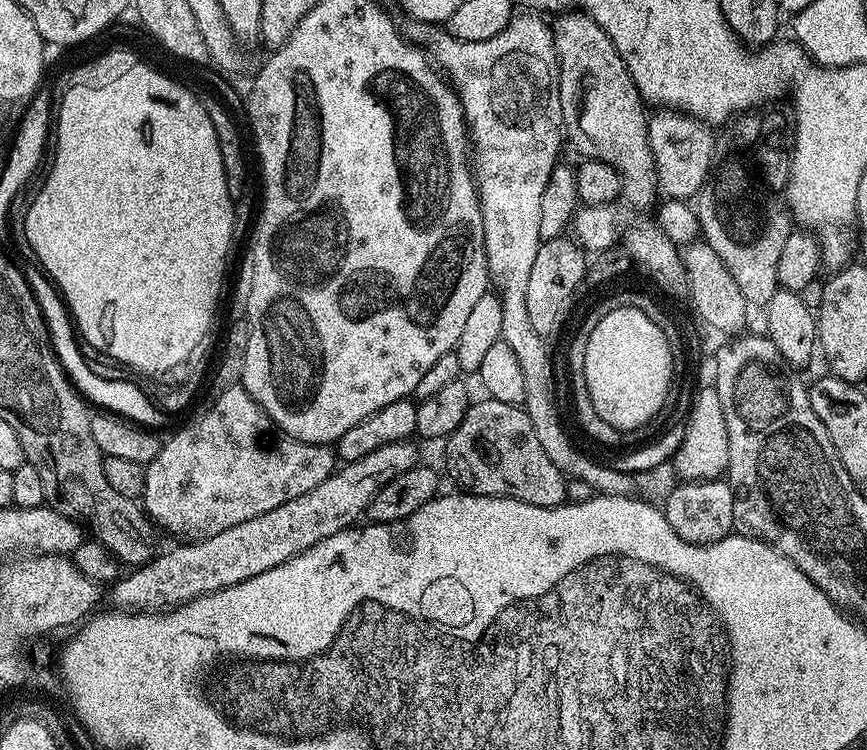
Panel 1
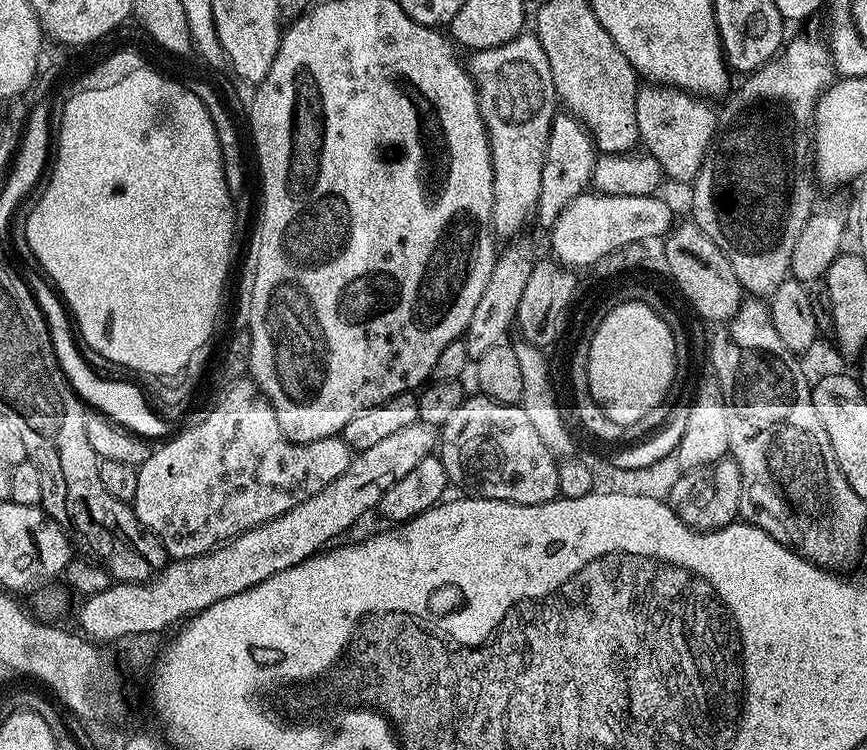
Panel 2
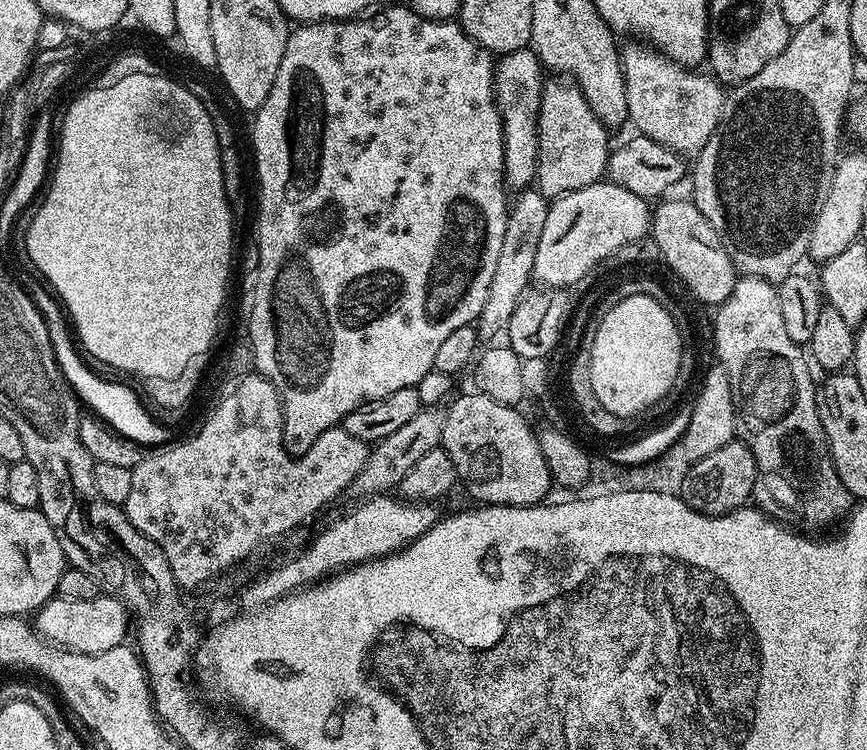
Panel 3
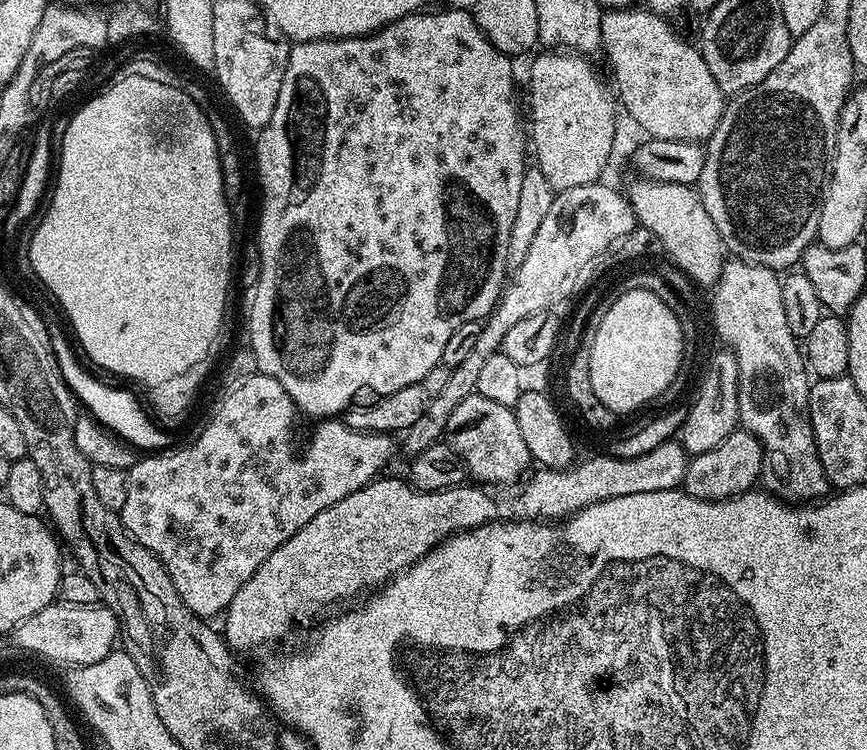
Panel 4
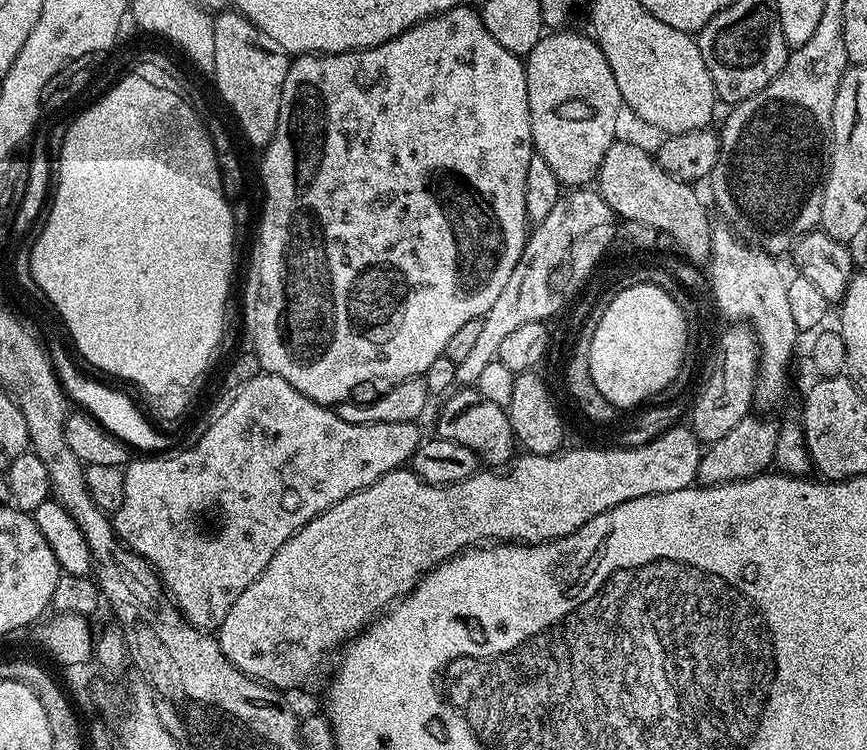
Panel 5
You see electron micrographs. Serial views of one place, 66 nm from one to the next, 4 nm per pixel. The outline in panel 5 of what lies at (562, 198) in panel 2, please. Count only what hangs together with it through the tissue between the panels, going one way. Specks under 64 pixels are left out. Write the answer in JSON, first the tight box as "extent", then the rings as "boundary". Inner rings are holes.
{"extent":[524,30,622,190],"boundary":[[[552,30],[541,36],[534,50],[528,52],[524,73],[535,155],[546,158],[547,165],[554,170],[554,178],[558,178],[561,186],[575,190],[591,185],[599,177],[606,150],[617,143],[616,127],[620,124],[622,101],[618,94],[618,82],[614,82],[614,70],[610,70],[610,62],[606,62],[606,54],[602,54],[595,39],[588,34],[583,36],[580,32],[568,31]]]}

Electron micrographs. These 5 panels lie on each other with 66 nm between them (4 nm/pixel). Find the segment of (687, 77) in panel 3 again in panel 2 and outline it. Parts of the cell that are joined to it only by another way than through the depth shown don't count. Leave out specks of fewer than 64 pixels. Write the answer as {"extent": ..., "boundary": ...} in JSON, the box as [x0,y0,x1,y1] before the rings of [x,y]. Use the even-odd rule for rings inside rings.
{"extent":[637,82,718,182],"boundary":[[[648,82],[637,91],[639,143],[662,166],[669,181],[692,182],[699,174],[718,127],[717,109],[708,104],[707,99],[663,84]]]}

